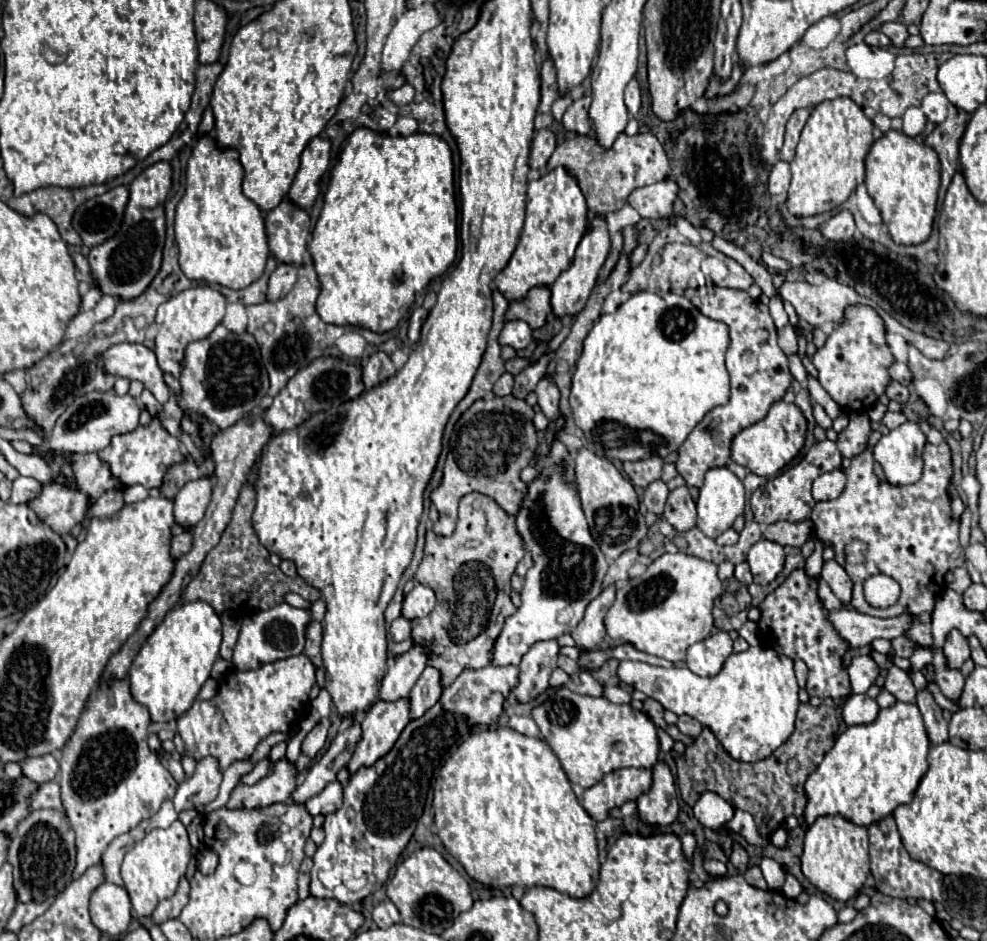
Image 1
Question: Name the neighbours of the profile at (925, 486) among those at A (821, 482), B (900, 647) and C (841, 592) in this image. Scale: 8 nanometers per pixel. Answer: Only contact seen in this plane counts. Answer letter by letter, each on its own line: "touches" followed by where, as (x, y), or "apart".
A: touches (843, 487)
B: touches (912, 639)
C: touches (848, 575)

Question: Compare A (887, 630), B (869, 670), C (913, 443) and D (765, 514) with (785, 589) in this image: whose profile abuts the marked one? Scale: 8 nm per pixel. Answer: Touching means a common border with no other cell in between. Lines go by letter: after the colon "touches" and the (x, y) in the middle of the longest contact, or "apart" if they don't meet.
A: touches (838, 630)
B: touches (849, 680)
C: apart
D: apart

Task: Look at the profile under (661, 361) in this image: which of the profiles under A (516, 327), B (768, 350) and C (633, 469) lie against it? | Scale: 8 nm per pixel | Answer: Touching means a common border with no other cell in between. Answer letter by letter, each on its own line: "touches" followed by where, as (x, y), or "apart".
A: apart
B: touches (724, 365)
C: touches (644, 458)

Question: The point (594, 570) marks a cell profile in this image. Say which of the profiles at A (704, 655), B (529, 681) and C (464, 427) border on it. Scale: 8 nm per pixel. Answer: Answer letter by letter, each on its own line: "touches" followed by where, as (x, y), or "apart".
A: apart
B: touches (534, 644)
C: touches (523, 499)

